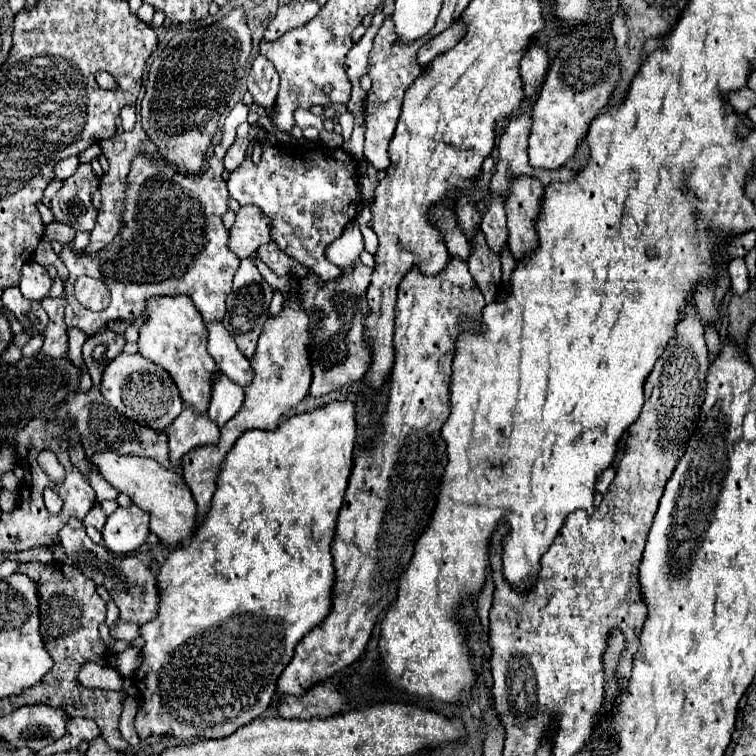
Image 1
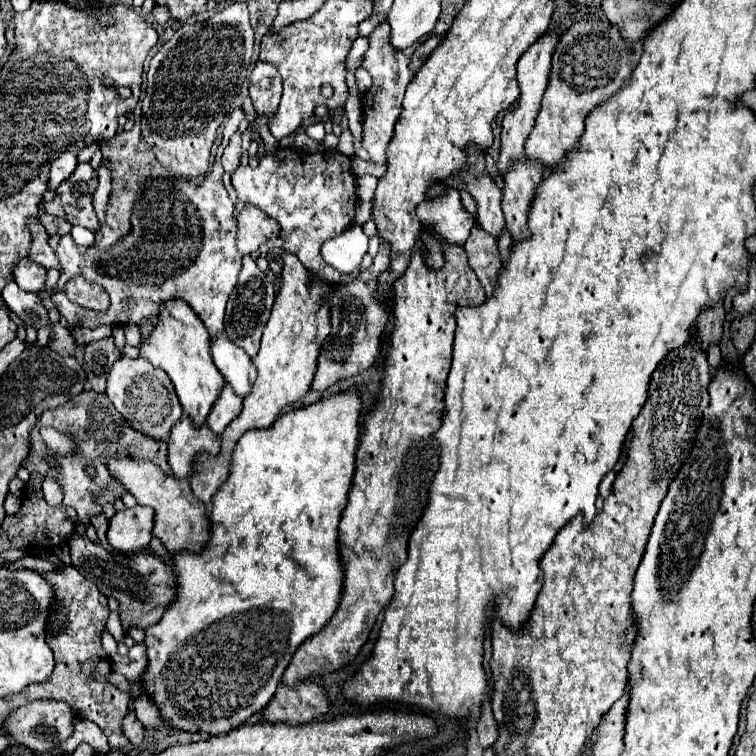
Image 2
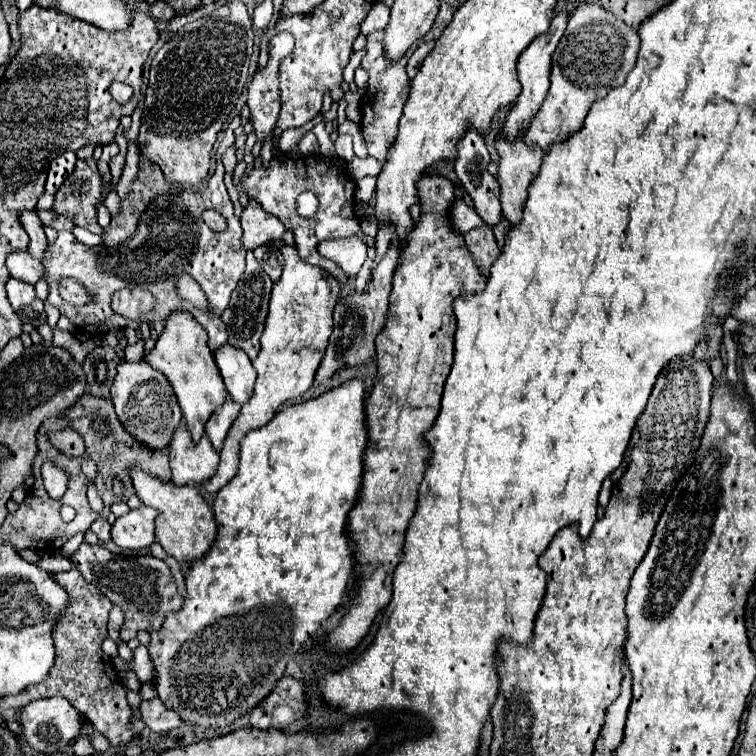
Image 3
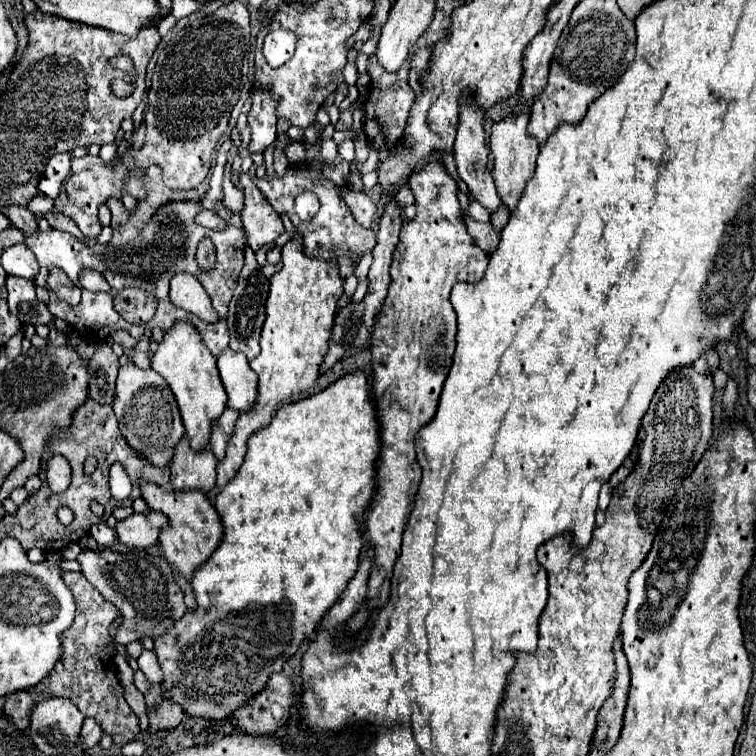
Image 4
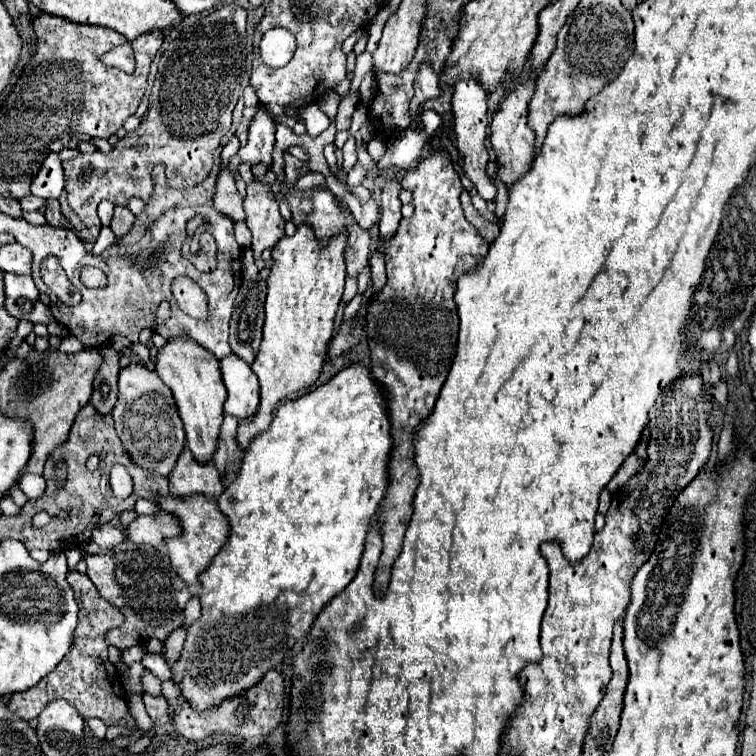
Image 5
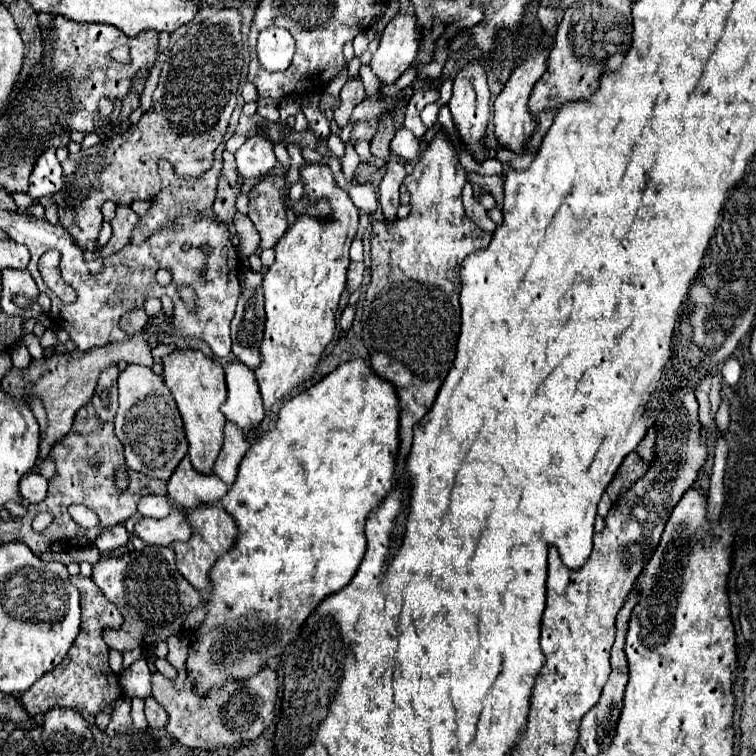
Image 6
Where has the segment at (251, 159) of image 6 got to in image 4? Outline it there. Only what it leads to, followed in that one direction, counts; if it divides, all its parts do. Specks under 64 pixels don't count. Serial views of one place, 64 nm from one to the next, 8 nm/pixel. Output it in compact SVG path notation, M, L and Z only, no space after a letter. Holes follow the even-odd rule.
M254 90L252 110L248 112L248 126L252 130L252 140L248 144L248 154L264 154L276 140L276 102L260 90Z

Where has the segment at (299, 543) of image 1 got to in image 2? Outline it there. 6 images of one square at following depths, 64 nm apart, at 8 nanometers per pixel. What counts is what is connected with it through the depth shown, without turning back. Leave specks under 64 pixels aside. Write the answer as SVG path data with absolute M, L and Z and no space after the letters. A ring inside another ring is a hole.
M356 388L330 394L314 404L294 408L290 412L284 412L276 418L276 422L266 428L266 430L248 430L236 444L236 450L232 454L232 472L230 478L212 498L212 512L210 512L210 540L206 548L200 554L190 554L182 552L174 556L174 566L176 566L176 590L178 598L166 614L162 616L160 622L154 626L148 626L146 632L146 648L148 648L148 670L144 674L144 684L148 694L154 698L154 702L160 706L162 716L168 726L188 730L188 732L208 732L208 734L226 734L234 728L238 728L246 718L252 714L260 712L264 704L274 696L276 688L282 682L284 670L288 668L294 652L300 648L304 640L308 640L312 634L320 632L328 620L334 616L340 596L344 590L344 566L340 560L340 548L338 548L338 524L342 518L342 512L348 504L348 492L352 488L354 472L356 472L356 448L358 448L358 418L362 410L362 400L360 392Z

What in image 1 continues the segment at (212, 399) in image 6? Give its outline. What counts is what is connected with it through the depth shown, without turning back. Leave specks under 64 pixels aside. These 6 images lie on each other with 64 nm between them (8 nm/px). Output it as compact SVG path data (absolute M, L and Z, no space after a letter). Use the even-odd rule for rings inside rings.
M162 296L160 300L148 302L148 322L140 328L138 350L144 358L152 360L154 364L166 368L172 380L178 386L182 402L194 408L198 414L208 410L212 398L214 376L218 372L212 356L206 352L208 330L206 324L196 312L194 304L188 302L184 296Z

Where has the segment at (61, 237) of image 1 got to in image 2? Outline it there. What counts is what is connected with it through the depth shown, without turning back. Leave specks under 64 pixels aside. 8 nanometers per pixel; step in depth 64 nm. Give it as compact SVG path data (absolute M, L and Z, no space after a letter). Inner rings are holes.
M44 206L40 208L40 222L44 224L44 228L46 228L48 234L58 234L58 236L68 234L70 228L72 228L72 224L70 224L68 220L64 220L64 218L56 218L56 216L50 216L50 214L44 210Z

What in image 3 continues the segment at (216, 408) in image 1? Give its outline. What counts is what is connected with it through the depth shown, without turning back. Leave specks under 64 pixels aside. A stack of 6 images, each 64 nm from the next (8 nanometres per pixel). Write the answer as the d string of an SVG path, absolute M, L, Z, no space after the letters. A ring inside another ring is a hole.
M228 396L224 406L220 410L214 412L214 416L208 420L206 424L206 434L212 442L212 446L220 452L222 450L222 442L228 434L228 430L232 428L232 422L238 418L238 412L240 412L240 406L238 404L232 404L232 398Z

